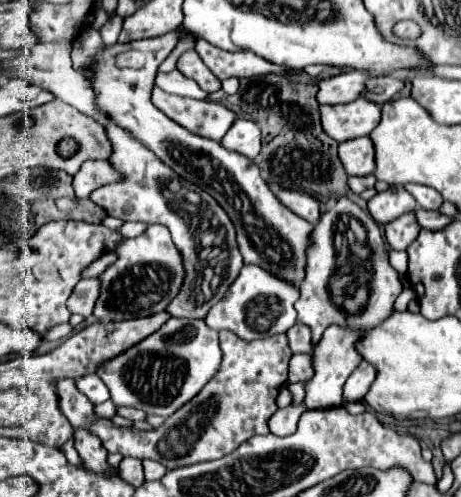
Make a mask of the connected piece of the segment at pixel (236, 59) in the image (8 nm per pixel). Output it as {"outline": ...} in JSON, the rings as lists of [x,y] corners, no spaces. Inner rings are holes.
{"outline":[[[199,39],[195,45],[195,51],[199,53],[201,61],[211,69],[211,73],[217,79],[225,77],[251,77],[251,75],[263,75],[263,73],[279,73],[287,75],[289,69],[279,69],[277,65],[271,65],[269,61],[263,61],[261,57],[255,57],[247,51],[223,51],[219,47],[213,47],[211,43]]]}

